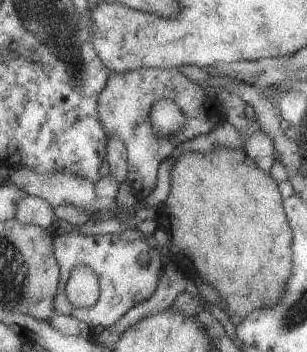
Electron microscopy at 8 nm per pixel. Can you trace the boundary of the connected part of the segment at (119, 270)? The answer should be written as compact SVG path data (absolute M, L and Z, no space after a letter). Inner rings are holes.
M80 228L65 234L52 235L52 247L58 264L58 287L53 296L53 310L57 315L69 315L85 322L91 330L95 326L108 327L117 324L129 308L147 300L153 294L162 272L161 252L158 247L149 246L146 238L131 241L125 235L86 235ZM141 254L150 256L145 266L137 260ZM79 264L91 268L100 284L100 295L91 308L73 308L66 297L65 286L69 272Z

